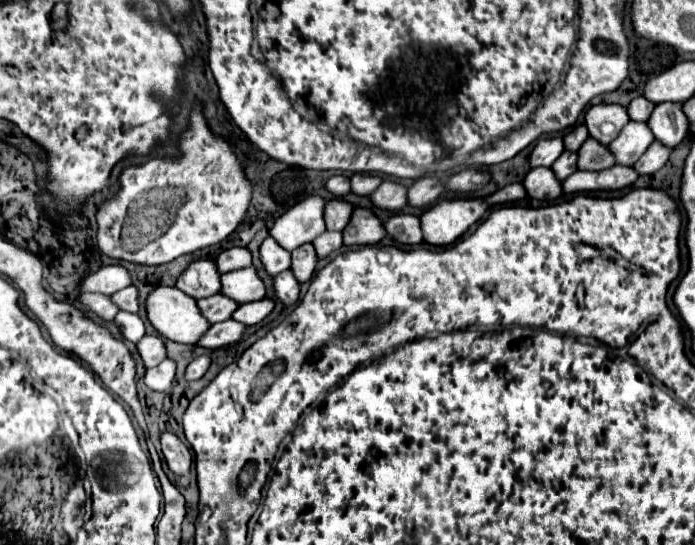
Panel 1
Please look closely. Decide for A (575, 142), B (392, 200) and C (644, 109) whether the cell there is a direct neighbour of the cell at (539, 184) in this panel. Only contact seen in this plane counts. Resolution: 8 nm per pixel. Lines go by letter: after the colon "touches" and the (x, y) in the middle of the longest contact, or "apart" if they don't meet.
A: apart
B: apart
C: apart

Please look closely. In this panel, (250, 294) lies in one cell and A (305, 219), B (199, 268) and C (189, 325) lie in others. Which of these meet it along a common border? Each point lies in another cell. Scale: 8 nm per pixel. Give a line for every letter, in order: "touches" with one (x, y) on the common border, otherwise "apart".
A: apart
B: touches (221, 283)
C: apart

